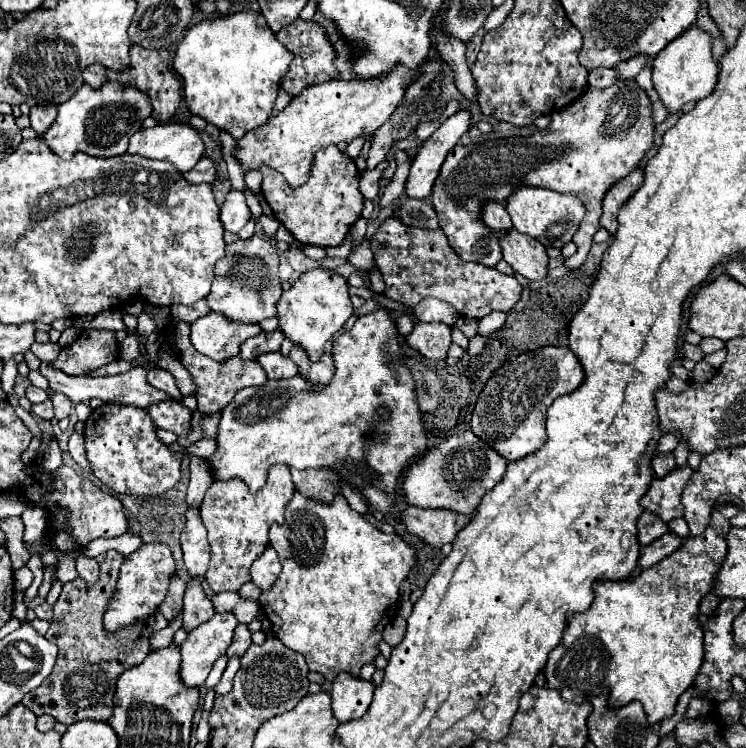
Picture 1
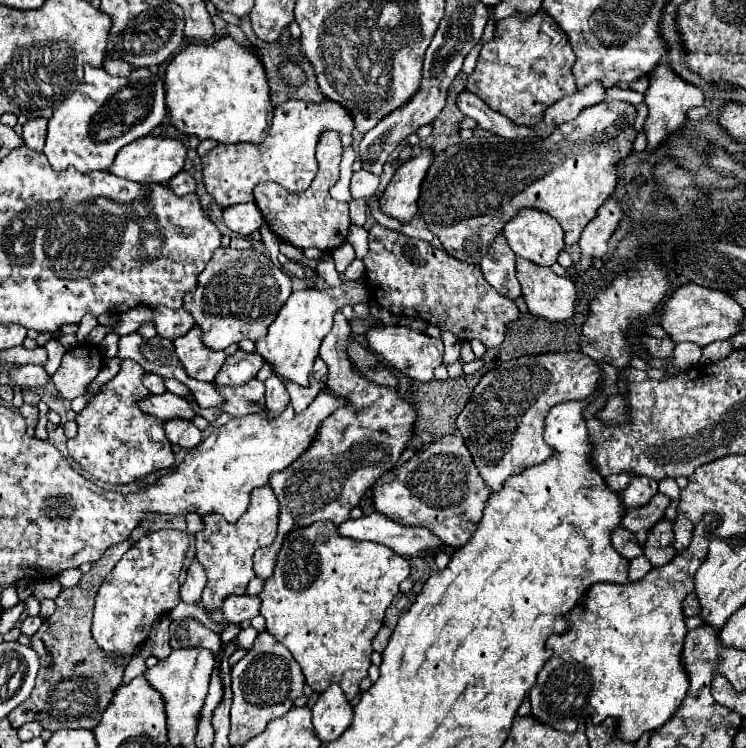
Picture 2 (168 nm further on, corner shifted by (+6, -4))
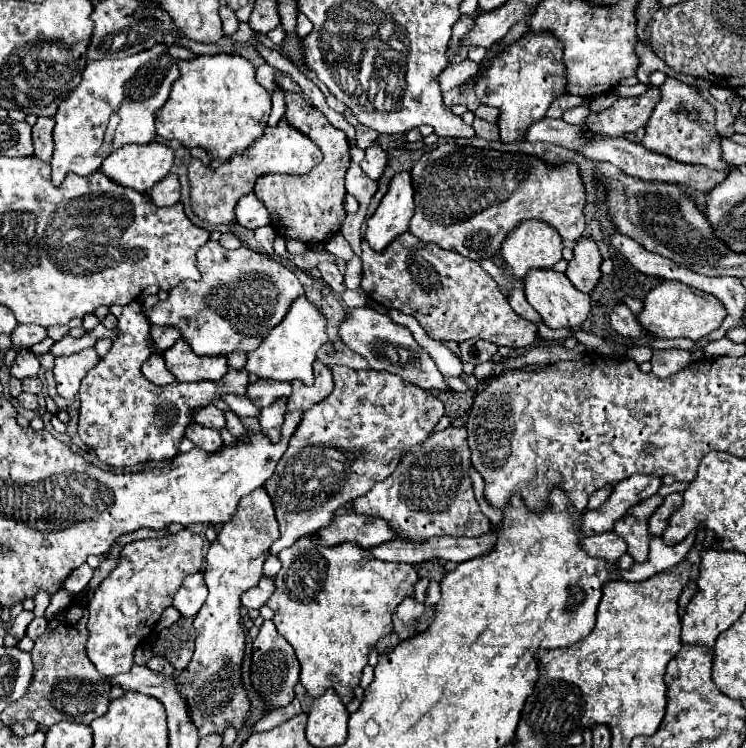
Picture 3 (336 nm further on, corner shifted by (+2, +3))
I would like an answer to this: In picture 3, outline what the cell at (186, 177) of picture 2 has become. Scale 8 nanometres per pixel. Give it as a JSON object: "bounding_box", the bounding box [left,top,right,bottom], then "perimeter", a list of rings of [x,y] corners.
{"bounding_box":[146,175,180,207],"perimeter":[[[166,175],[162,181],[158,181],[148,193],[146,197],[158,205],[158,207],[170,207],[174,203],[178,203],[180,199],[180,181],[176,175]]]}

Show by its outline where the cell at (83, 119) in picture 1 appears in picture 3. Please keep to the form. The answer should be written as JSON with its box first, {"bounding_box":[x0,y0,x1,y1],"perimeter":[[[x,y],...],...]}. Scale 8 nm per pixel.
{"bounding_box":[52,45,192,185],"perimeter":[[[154,45],[124,59],[88,61],[80,85],[60,103],[54,115],[52,183],[62,185],[68,173],[90,175],[102,161],[128,143],[146,145],[156,137],[154,115],[166,103],[172,83],[178,79],[178,59],[190,59],[192,51],[182,45]]]}

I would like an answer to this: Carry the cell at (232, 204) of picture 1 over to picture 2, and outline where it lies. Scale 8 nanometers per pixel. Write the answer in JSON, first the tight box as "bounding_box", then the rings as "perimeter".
{"bounding_box":[224,202,264,236],"perimeter":[[[246,202],[246,204],[234,204],[234,208],[226,208],[224,222],[232,232],[248,236],[254,230],[258,230],[264,220],[262,214],[258,214],[258,206],[254,202]]]}

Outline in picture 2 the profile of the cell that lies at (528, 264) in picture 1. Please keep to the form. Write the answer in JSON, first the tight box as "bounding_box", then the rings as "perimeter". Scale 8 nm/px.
{"bounding_box":[516,256,576,322],"perimeter":[[[516,256],[516,278],[532,314],[552,322],[564,322],[574,316],[576,288],[570,278],[556,276],[550,268],[530,264],[520,256]]]}

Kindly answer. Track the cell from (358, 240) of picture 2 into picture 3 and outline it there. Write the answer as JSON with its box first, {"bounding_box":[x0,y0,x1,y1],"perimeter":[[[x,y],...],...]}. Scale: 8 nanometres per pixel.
{"bounding_box":[344,256,362,289],"perimeter":[[[354,256],[347,264],[347,268],[344,274],[344,282],[347,289],[360,288],[360,282],[362,278],[362,260],[358,256]]]}

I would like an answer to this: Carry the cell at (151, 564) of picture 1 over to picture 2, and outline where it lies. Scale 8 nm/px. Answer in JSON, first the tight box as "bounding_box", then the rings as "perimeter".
{"bounding_box":[92,530,188,654],"perimeter":[[[158,530],[146,534],[102,582],[96,594],[96,608],[92,620],[92,636],[104,652],[128,654],[136,652],[148,638],[152,624],[180,602],[178,576],[184,562],[188,538],[178,530]]]}

